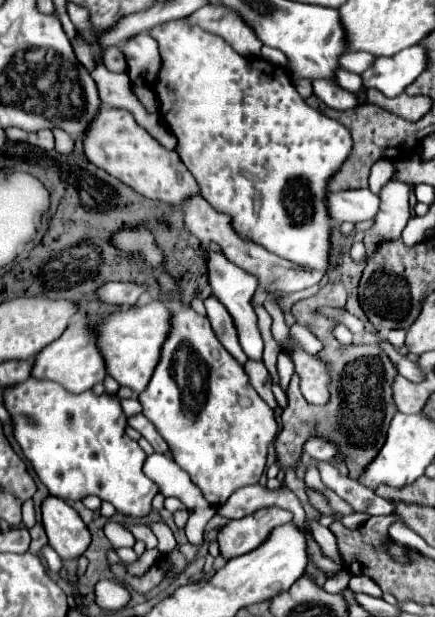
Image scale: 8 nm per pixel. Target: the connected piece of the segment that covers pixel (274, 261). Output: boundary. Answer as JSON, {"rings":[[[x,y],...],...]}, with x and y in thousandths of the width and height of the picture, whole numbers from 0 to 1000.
{"rings":[[[448,318],[439,324],[425,327],[421,334],[421,344],[425,344],[425,366],[439,373],[444,382],[453,382],[467,395],[476,392],[494,392],[508,399],[513,412],[536,425],[545,428],[549,434],[559,434],[563,441],[582,444],[595,451],[595,464],[605,470],[614,470],[618,476],[641,470],[641,473],[683,473],[683,470],[697,470],[697,467],[710,467],[720,460],[729,460],[738,451],[743,451],[743,441],[729,441],[729,438],[710,438],[710,434],[697,434],[687,428],[674,428],[664,421],[651,421],[641,418],[637,412],[609,405],[600,395],[582,392],[582,389],[568,389],[568,386],[554,386],[536,366],[531,366],[531,350],[526,347],[513,347],[513,344],[499,344],[471,321],[462,318]]]}

